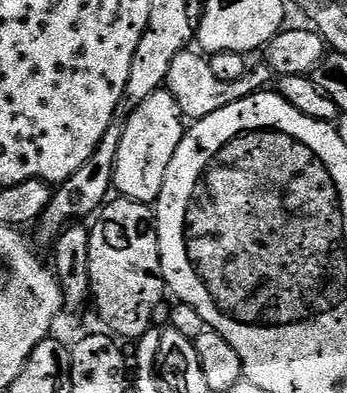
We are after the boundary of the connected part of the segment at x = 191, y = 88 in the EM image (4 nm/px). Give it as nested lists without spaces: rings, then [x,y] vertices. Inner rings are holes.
[[[187,50],[176,54],[176,58],[172,61],[172,68],[168,70],[166,75],[164,88],[165,91],[172,94],[172,98],[176,98],[178,108],[182,111],[183,117],[196,121],[202,120],[216,110],[224,110],[224,106],[228,106],[232,102],[240,102],[254,92],[269,89],[275,76],[276,73],[269,64],[259,62],[255,68],[253,65],[247,71],[244,78],[240,78],[236,82],[224,82],[221,78],[216,78],[216,74],[212,74],[210,61],[201,51]]]

